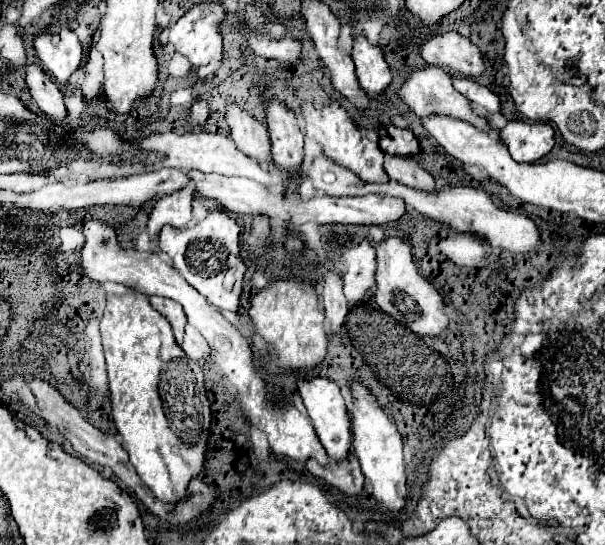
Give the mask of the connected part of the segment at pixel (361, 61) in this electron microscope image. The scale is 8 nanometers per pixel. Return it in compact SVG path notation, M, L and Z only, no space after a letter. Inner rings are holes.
M355 34L353 62L355 62L359 84L367 92L367 96L369 98L383 96L391 84L391 72L381 54L381 48L369 44L365 36Z

